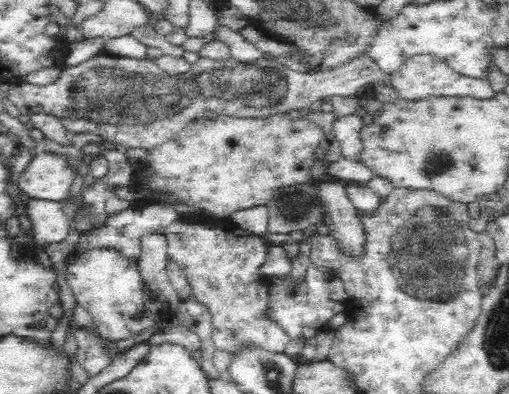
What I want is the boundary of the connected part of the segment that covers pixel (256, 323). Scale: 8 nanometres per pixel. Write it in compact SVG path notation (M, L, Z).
M182 215L173 224L169 224L164 232L167 262L178 267L185 276L187 285L191 286L192 295L197 302L207 307L212 316L212 340L215 349L227 351L229 354L247 344L255 344L278 353L287 349L290 337L278 322L271 318L271 300L267 290L271 280L260 271L269 256L271 245L267 240L267 236L271 233L269 230L265 234L256 235L237 226L230 229L209 227L196 223L195 218L191 216Z

